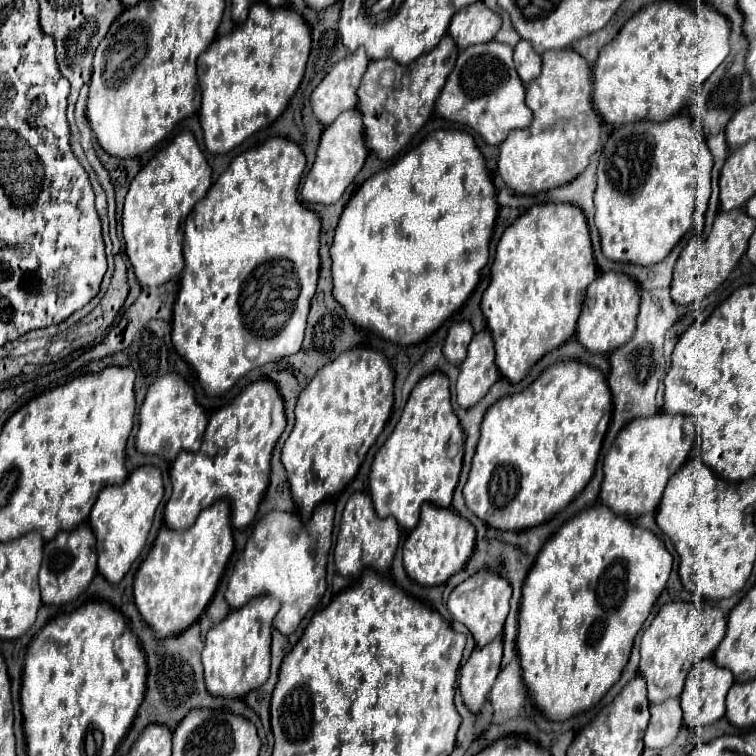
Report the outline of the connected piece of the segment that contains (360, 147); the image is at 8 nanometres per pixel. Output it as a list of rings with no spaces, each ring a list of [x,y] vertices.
[[[351,109],[343,115],[339,115],[329,127],[325,127],[321,141],[319,141],[315,163],[305,177],[301,197],[311,203],[323,203],[323,205],[337,203],[339,197],[343,195],[343,191],[349,187],[349,183],[361,171],[365,159],[367,159],[367,147],[363,141],[361,113],[357,109]]]

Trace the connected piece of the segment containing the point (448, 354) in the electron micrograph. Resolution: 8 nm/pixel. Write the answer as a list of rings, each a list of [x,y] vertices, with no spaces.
[[[459,321],[455,325],[451,325],[445,345],[443,345],[443,355],[451,365],[461,365],[465,355],[467,355],[467,347],[471,343],[473,337],[473,327],[469,321]]]

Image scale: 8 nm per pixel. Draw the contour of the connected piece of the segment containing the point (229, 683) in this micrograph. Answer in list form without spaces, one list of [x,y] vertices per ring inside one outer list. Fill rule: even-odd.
[[[255,597],[245,607],[231,611],[221,623],[213,625],[205,635],[203,665],[207,691],[215,697],[239,697],[259,689],[271,667],[271,621],[279,611],[279,601],[269,597]]]

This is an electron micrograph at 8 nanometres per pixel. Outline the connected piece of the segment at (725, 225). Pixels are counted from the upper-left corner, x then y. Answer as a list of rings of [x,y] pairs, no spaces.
[[[743,209],[735,211],[721,211],[713,223],[713,231],[699,243],[689,241],[689,245],[681,251],[671,283],[671,299],[679,305],[689,305],[701,301],[703,297],[711,295],[735,269],[741,255],[747,251],[749,237],[753,235],[755,219],[751,219]]]

